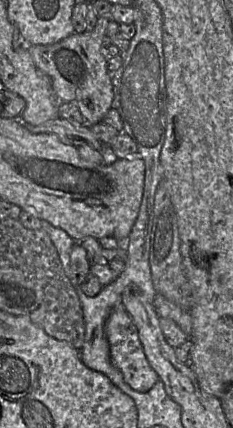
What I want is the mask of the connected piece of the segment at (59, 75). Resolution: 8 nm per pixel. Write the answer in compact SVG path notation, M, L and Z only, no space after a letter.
M110 16L99 17L93 31L73 33L51 45L28 45L34 64L50 78L56 98L77 105L87 125L102 122L114 99L113 82L107 69L107 59L111 55L104 46L110 20Z

